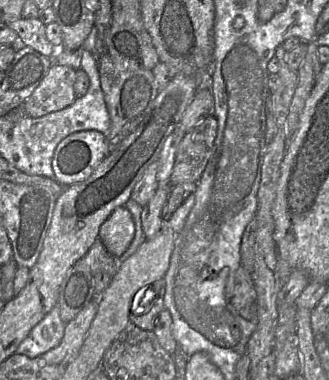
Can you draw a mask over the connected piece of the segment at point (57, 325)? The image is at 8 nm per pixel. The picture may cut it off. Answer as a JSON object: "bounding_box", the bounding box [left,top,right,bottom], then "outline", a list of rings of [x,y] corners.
{"bounding_box":[16,304,66,358],"outline":[[[56,304],[37,323],[27,337],[19,344],[16,353],[30,358],[38,357],[55,348],[62,340],[66,323],[60,317],[60,308]]]}

